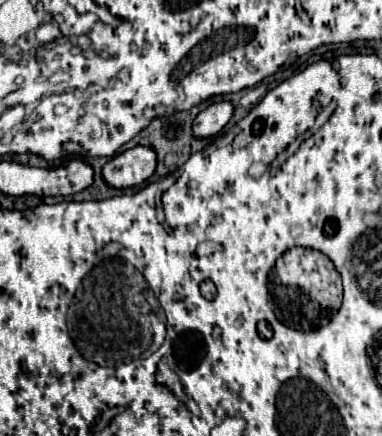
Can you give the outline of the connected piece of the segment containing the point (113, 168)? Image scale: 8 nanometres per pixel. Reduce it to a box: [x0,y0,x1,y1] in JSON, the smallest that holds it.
[101,145,157,189]

